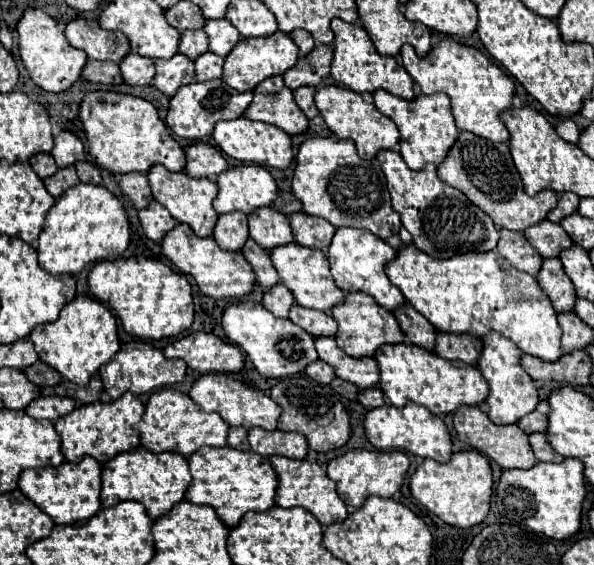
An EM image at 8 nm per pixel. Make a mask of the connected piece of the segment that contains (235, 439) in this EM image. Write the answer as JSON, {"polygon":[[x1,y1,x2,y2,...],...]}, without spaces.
{"polygon":[[230,428,228,446,236,448,236,450,250,450,250,446,248,446,248,430,244,430,244,428]]}

